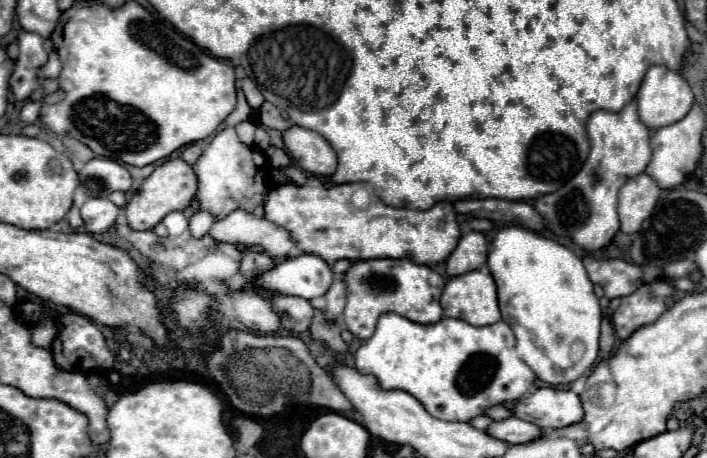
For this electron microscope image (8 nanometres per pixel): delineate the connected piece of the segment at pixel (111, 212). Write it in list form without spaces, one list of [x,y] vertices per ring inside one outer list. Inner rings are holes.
[[[90,198],[82,206],[84,226],[90,234],[106,234],[114,228],[118,216],[118,208],[108,198]]]

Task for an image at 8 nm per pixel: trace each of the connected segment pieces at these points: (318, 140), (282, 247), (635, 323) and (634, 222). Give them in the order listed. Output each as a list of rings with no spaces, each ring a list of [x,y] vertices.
[[[292,126],[282,138],[288,154],[302,170],[314,176],[332,176],[336,172],[336,152],[318,132]]]
[[[234,210],[226,218],[212,224],[210,236],[218,242],[262,246],[264,252],[278,260],[278,256],[290,256],[294,242],[284,228],[270,224],[266,218],[258,218],[246,210]]]
[[[666,280],[644,284],[638,292],[624,296],[618,310],[612,316],[612,324],[620,340],[630,338],[638,328],[656,322],[666,310],[674,286]]]
[[[640,174],[628,180],[618,192],[618,216],[624,234],[634,234],[640,230],[642,222],[650,218],[660,196],[658,184],[650,180],[650,176]]]

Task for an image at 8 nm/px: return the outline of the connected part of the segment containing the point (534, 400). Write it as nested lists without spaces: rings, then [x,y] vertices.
[[[538,388],[528,398],[522,398],[514,406],[514,416],[532,422],[540,428],[564,428],[578,424],[584,418],[580,396],[572,390]]]

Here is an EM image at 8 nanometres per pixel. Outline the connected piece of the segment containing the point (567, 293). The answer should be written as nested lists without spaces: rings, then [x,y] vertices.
[[[508,226],[498,230],[488,266],[498,288],[498,304],[510,324],[520,358],[546,384],[562,386],[580,378],[598,358],[602,310],[582,260],[554,240]]]

